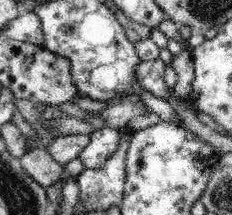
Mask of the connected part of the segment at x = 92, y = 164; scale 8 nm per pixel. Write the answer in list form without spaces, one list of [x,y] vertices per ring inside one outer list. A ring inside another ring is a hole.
[[[109,127],[94,130],[90,141],[79,153],[78,158],[87,169],[98,169],[117,150],[120,143],[121,131]]]

